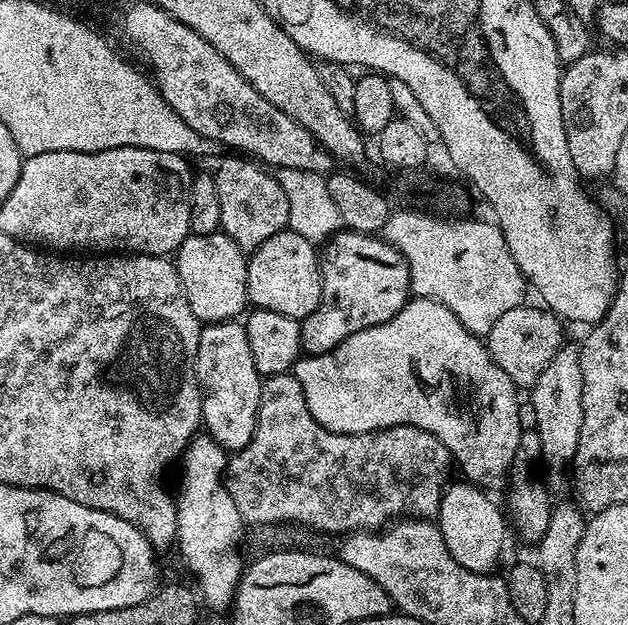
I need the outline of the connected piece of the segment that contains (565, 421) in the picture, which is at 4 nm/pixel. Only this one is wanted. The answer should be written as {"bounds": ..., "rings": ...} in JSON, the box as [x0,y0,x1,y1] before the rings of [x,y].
{"bounds":[530,345,582,492],"rings":[[[565,345],[558,349],[558,353],[554,353],[554,357],[550,361],[550,365],[546,365],[546,369],[542,369],[542,373],[538,377],[538,381],[530,389],[530,402],[534,409],[534,417],[536,418],[536,432],[542,441],[541,460],[546,464],[552,463],[548,467],[548,475],[546,474],[546,483],[553,492],[560,491],[564,487],[564,479],[566,483],[566,471],[559,467],[556,463],[571,464],[574,453],[578,449],[578,437],[582,429],[582,369],[580,368],[580,352],[575,346]]]}

